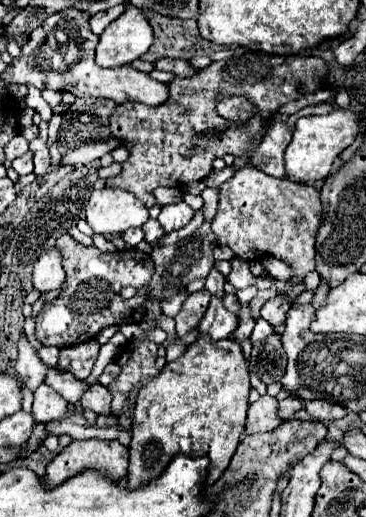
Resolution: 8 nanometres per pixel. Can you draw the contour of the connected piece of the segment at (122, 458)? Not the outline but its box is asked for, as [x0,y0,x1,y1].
[45,440,129,488]

